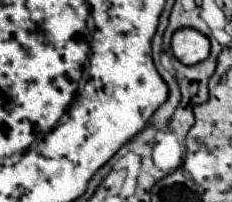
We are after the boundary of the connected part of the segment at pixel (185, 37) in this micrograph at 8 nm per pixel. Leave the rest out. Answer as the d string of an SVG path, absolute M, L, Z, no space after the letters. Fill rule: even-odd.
M179 29L171 39L171 55L183 65L195 65L209 57L209 39L195 29Z

